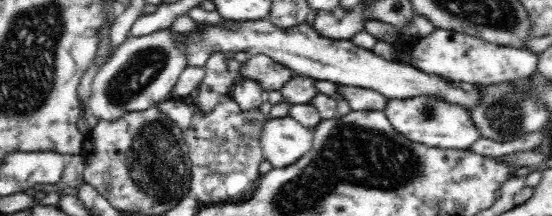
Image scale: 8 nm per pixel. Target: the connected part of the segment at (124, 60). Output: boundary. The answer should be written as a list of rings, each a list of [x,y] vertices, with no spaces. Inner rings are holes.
[[[158,30],[143,37],[127,37],[127,40],[97,71],[88,99],[89,111],[99,120],[117,120],[125,112],[145,111],[159,105],[172,93],[179,76],[188,67],[186,47],[173,32]]]

